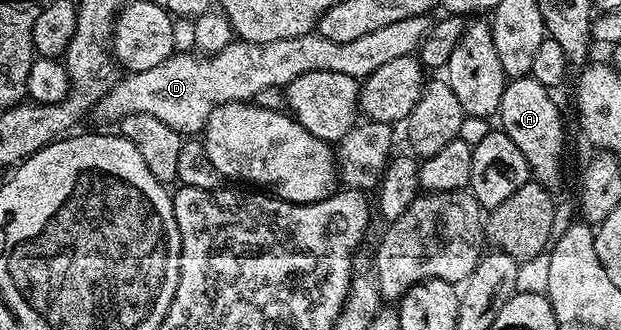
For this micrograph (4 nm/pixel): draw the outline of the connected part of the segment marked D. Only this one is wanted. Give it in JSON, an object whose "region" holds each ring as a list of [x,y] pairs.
{"region":[[[415,16],[402,18],[402,22],[390,22],[390,26],[381,26],[380,29],[366,34],[363,38],[354,38],[354,42],[330,42],[330,38],[322,38],[315,31],[310,31],[305,36],[265,44],[251,44],[237,39],[230,46],[226,46],[226,50],[218,50],[218,54],[213,56],[197,54],[195,51],[176,52],[166,62],[158,66],[150,66],[150,70],[134,72],[118,80],[116,85],[96,103],[94,116],[100,120],[119,122],[135,112],[154,114],[154,118],[166,122],[166,126],[170,126],[175,132],[192,138],[203,133],[204,123],[218,106],[255,101],[258,90],[267,90],[270,86],[284,88],[291,80],[302,74],[333,72],[334,74],[350,74],[356,80],[363,81],[365,76],[374,74],[374,70],[386,66],[386,62],[394,62],[394,58],[413,55],[419,49],[420,39],[432,29],[432,26],[433,21],[428,16]]]}

